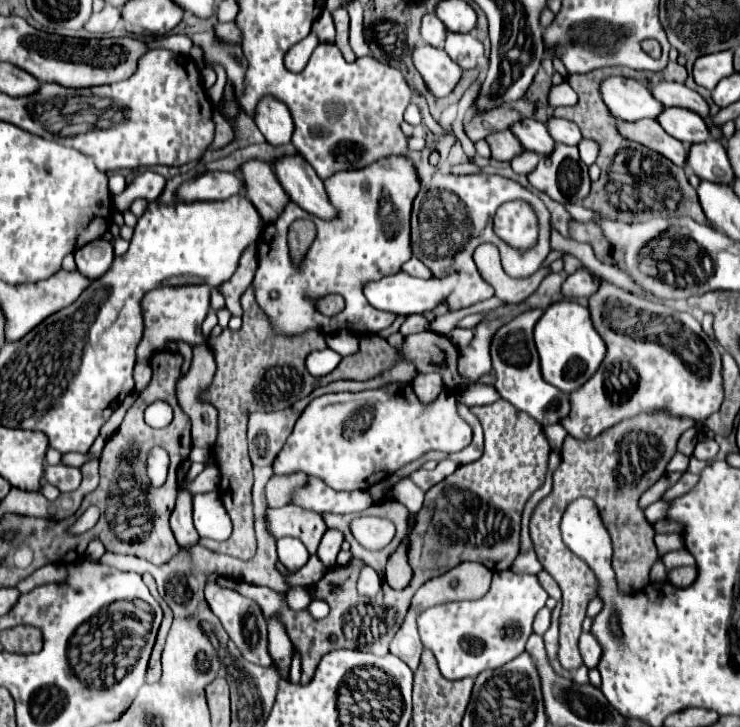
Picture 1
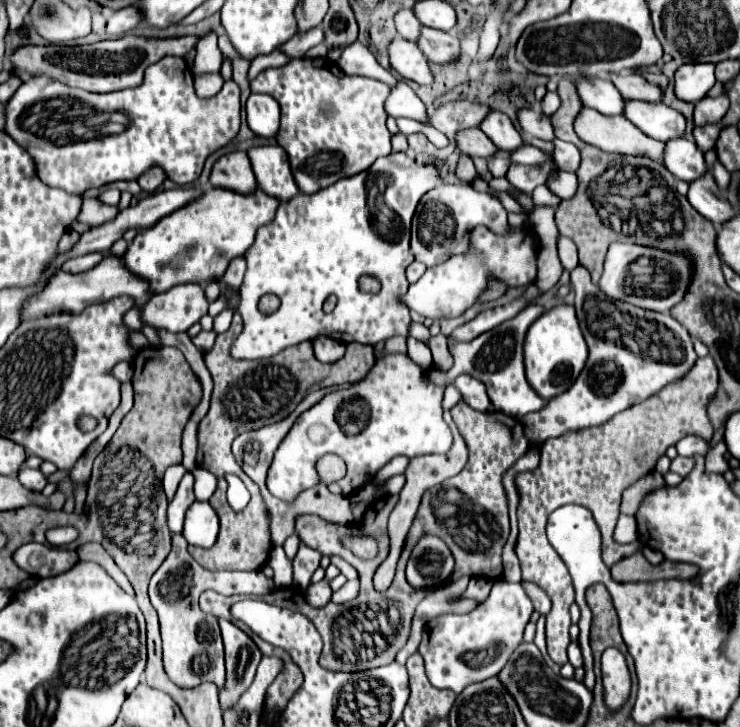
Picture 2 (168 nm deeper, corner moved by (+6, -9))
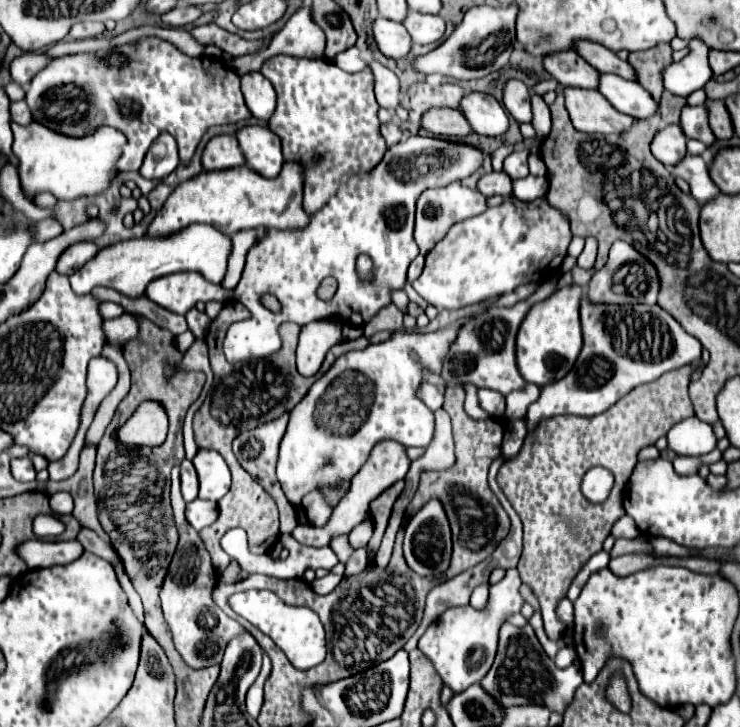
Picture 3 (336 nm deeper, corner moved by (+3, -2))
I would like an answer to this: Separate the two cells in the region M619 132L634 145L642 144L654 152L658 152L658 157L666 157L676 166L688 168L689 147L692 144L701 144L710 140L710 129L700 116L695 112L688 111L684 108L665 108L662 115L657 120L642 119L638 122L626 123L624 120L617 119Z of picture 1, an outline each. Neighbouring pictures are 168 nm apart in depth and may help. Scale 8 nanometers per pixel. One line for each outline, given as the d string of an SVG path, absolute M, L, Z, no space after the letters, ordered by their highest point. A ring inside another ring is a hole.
M665 108L657 121L670 136L687 147L706 142L711 137L704 120L686 108Z
M617 119L619 132L634 145L642 144L654 152L658 152L658 157L666 157L676 166L688 168L689 147L683 142L676 140L657 120L642 119L638 122L626 123L624 120Z

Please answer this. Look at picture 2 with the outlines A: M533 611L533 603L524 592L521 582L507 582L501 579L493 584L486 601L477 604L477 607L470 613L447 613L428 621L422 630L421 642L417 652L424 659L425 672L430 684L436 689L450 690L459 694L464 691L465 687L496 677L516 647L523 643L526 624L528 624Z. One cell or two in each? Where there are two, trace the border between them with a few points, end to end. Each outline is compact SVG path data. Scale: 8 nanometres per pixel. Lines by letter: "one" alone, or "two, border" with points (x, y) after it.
A: one

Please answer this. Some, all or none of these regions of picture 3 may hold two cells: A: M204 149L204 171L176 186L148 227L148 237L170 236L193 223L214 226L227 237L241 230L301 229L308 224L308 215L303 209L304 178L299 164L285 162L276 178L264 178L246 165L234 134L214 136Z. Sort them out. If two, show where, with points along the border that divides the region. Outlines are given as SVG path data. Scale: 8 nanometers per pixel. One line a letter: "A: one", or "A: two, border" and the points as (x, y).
A: two, border (245, 165), (224, 169), (204, 171)

